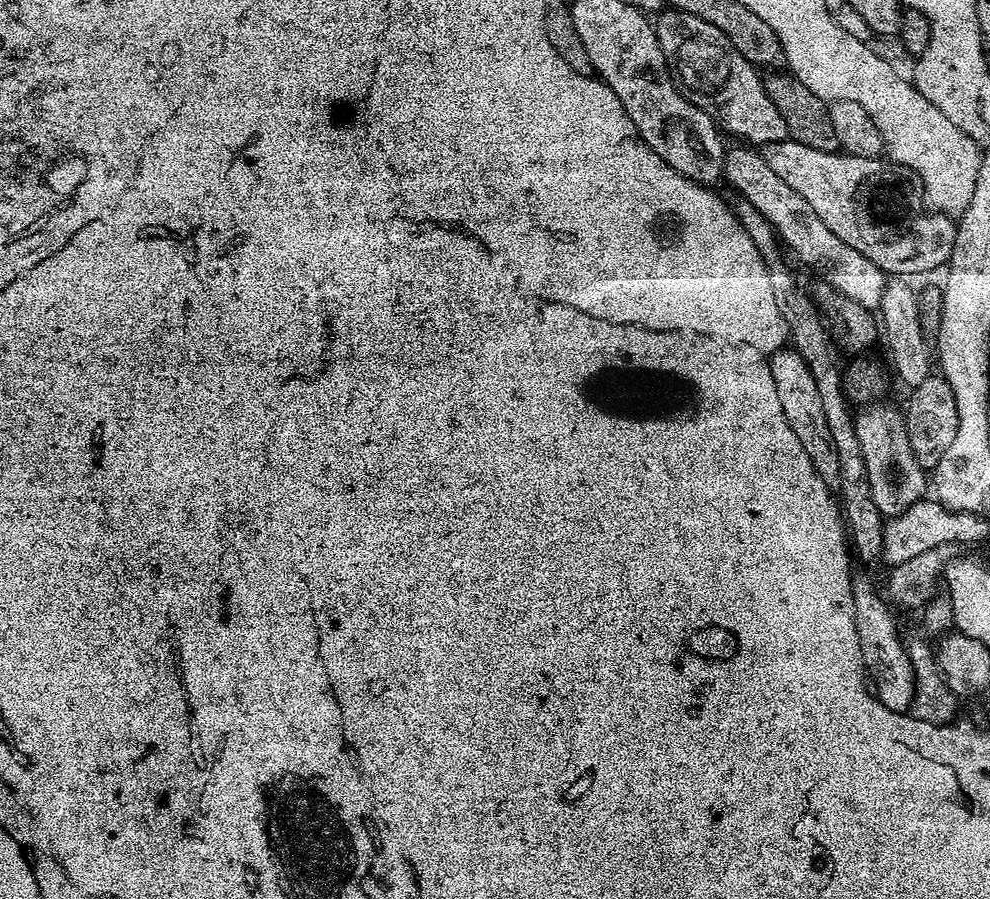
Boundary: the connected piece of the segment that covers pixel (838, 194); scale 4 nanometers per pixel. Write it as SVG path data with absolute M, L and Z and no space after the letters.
M791 138L763 145L762 153L771 170L791 190L806 198L827 230L842 238L846 246L854 246L858 254L866 254L866 258L870 258L870 262L874 262L886 274L896 278L911 278L919 272L932 272L935 268L943 269L947 265L954 250L957 221L943 212L933 212L926 207L920 179L906 166L893 164L887 158L850 156L843 150L810 150L810 146L802 146L802 142Z

